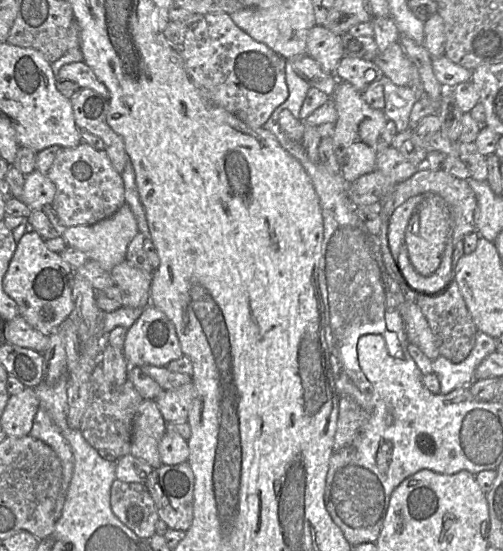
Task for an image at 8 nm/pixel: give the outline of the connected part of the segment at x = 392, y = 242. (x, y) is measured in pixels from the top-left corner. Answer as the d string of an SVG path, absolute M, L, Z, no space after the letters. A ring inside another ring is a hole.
M426 192L412 196L392 213L388 226L388 242L394 259L398 259L401 247L405 245L406 229L414 210L430 194L434 193Z

